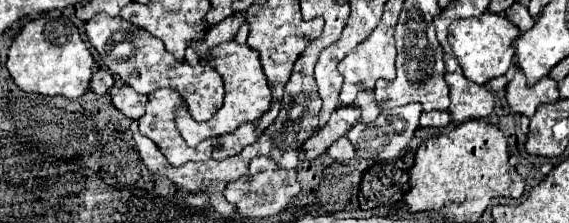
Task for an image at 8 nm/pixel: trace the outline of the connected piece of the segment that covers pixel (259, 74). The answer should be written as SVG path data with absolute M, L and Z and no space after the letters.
M225 42L211 50L209 58L213 58L213 66L221 75L224 82L225 98L223 106L217 110L217 114L207 122L195 122L191 114L187 112L187 106L181 106L177 110L177 128L181 136L185 138L187 146L195 148L199 142L211 136L221 136L233 132L237 126L243 126L245 122L255 122L261 118L263 112L267 112L271 102L271 90L267 86L267 78L259 64L259 54L251 50L247 44L237 42Z

